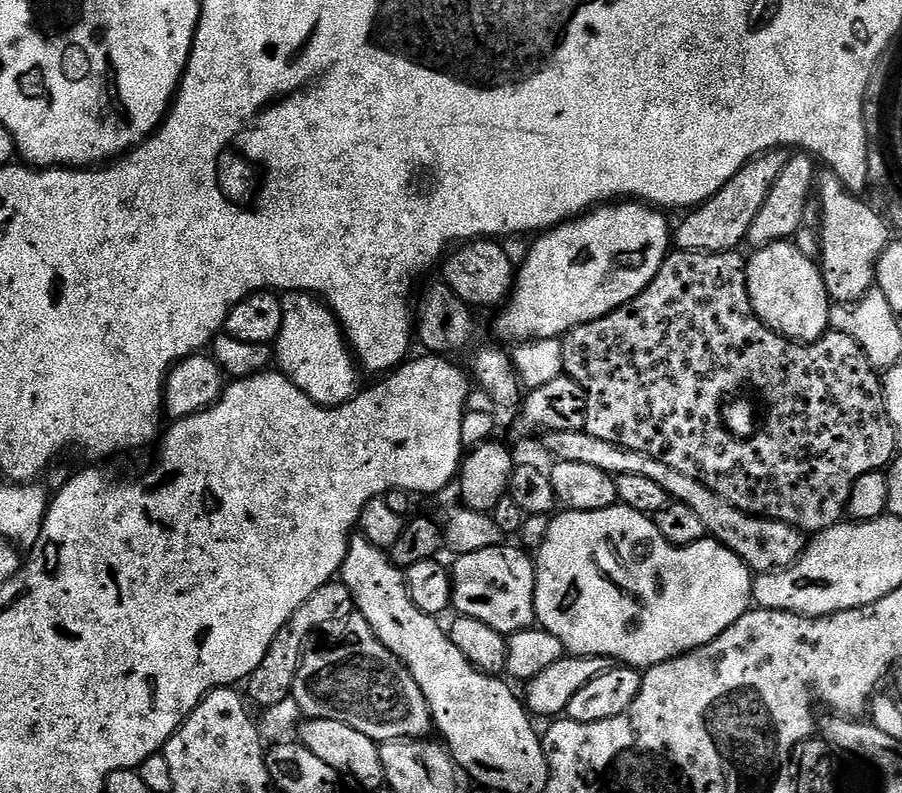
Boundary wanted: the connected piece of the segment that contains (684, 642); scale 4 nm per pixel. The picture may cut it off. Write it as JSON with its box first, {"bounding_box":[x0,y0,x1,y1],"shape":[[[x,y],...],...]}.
{"bounding_box":[534,502,754,670],"shape":[[[619,502],[606,510],[590,510],[589,512],[564,510],[553,515],[548,521],[544,540],[540,543],[534,559],[536,561],[534,606],[539,627],[543,628],[545,632],[554,634],[554,638],[558,638],[558,642],[562,642],[564,649],[571,655],[607,656],[613,662],[619,662],[621,665],[637,670],[653,668],[655,664],[672,660],[675,656],[681,656],[690,650],[714,642],[714,638],[718,638],[718,634],[722,634],[722,630],[734,626],[734,622],[738,622],[738,618],[742,618],[742,614],[750,611],[750,605],[753,603],[754,573],[729,548],[711,538],[699,540],[685,548],[674,546],[670,542],[666,542],[666,538],[662,538],[662,534],[658,534],[658,526],[653,517],[644,516],[638,510],[630,510],[625,504]]]}

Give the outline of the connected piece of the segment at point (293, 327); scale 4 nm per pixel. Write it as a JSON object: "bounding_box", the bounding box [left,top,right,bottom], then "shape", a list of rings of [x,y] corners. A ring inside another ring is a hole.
{"bounding_box":[274,294,361,408],"shape":[[[292,294],[284,300],[284,321],[280,337],[274,341],[274,360],[287,380],[323,408],[348,403],[361,387],[361,373],[340,321],[327,304],[311,294]]]}

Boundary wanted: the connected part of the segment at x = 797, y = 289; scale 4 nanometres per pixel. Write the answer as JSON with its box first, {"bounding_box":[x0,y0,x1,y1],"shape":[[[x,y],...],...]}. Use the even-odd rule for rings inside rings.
{"bounding_box":[746,239,830,344],"shape":[[[791,239],[779,240],[767,244],[765,248],[755,249],[746,260],[748,274],[748,293],[754,306],[754,314],[767,328],[782,334],[788,340],[799,340],[801,344],[810,344],[823,336],[830,328],[830,297],[826,290],[824,273],[815,259],[812,260]]]}

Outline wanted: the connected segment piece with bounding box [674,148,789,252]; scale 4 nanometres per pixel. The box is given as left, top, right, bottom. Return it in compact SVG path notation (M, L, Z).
M773 148L770 152L748 160L718 194L714 194L704 204L689 211L688 216L674 228L674 244L681 252L734 252L747 241L750 226L754 226L754 218L758 218L758 210L762 210L770 186L778 182L778 174L782 174L788 161L789 153L782 148Z

